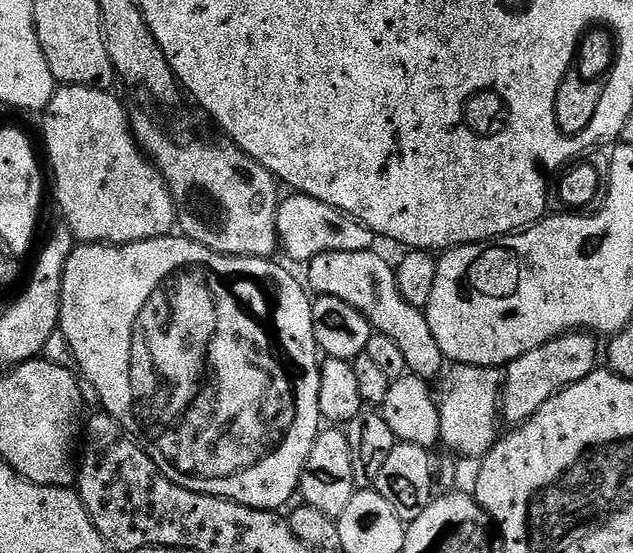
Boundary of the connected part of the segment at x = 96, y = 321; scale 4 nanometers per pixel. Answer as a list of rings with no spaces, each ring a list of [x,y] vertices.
[[[184,237],[148,239],[142,243],[120,245],[77,245],[63,273],[59,328],[73,350],[73,363],[81,366],[80,374],[84,382],[95,385],[97,403],[105,406],[102,407],[104,414],[115,417],[115,421],[119,421],[119,425],[129,431],[168,479],[175,481],[175,485],[183,485],[183,489],[230,499],[260,511],[277,511],[292,495],[298,494],[311,445],[315,445],[317,436],[323,430],[319,409],[321,363],[315,329],[311,325],[313,299],[302,280],[300,283],[287,268],[273,262],[277,261],[272,258],[252,259],[246,255],[220,255],[218,251],[207,249],[203,244]]]

